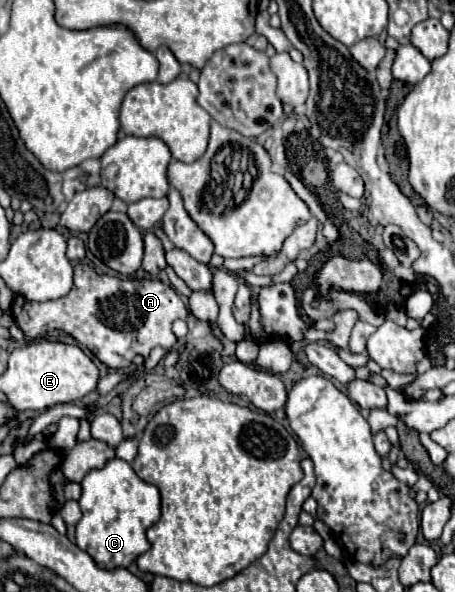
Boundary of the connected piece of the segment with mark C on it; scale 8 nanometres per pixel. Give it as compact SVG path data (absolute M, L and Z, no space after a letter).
M113 457L101 469L91 469L83 477L79 505L83 517L77 523L77 545L99 565L107 569L127 567L137 559L137 555L149 549L145 531L161 515L159 489L139 479L133 467L123 459Z

